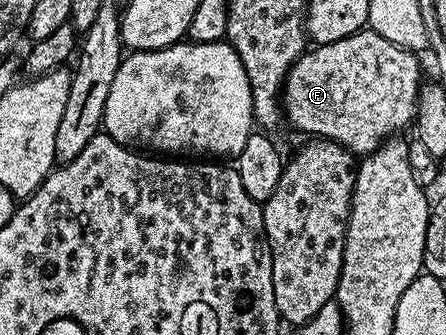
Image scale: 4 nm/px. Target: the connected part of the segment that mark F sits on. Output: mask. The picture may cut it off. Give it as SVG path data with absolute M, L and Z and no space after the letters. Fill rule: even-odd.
M369 27L337 43L308 48L287 72L281 90L285 121L312 138L336 141L352 154L366 155L415 120L420 58L381 39Z

